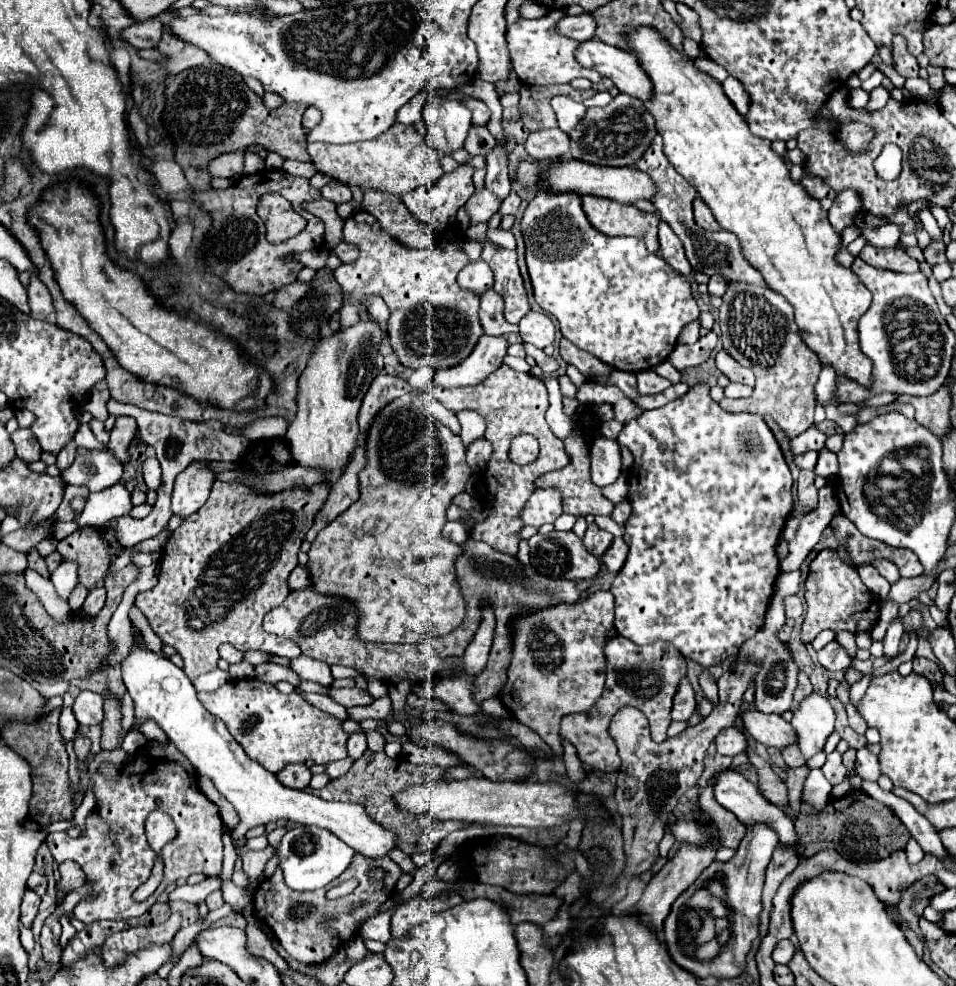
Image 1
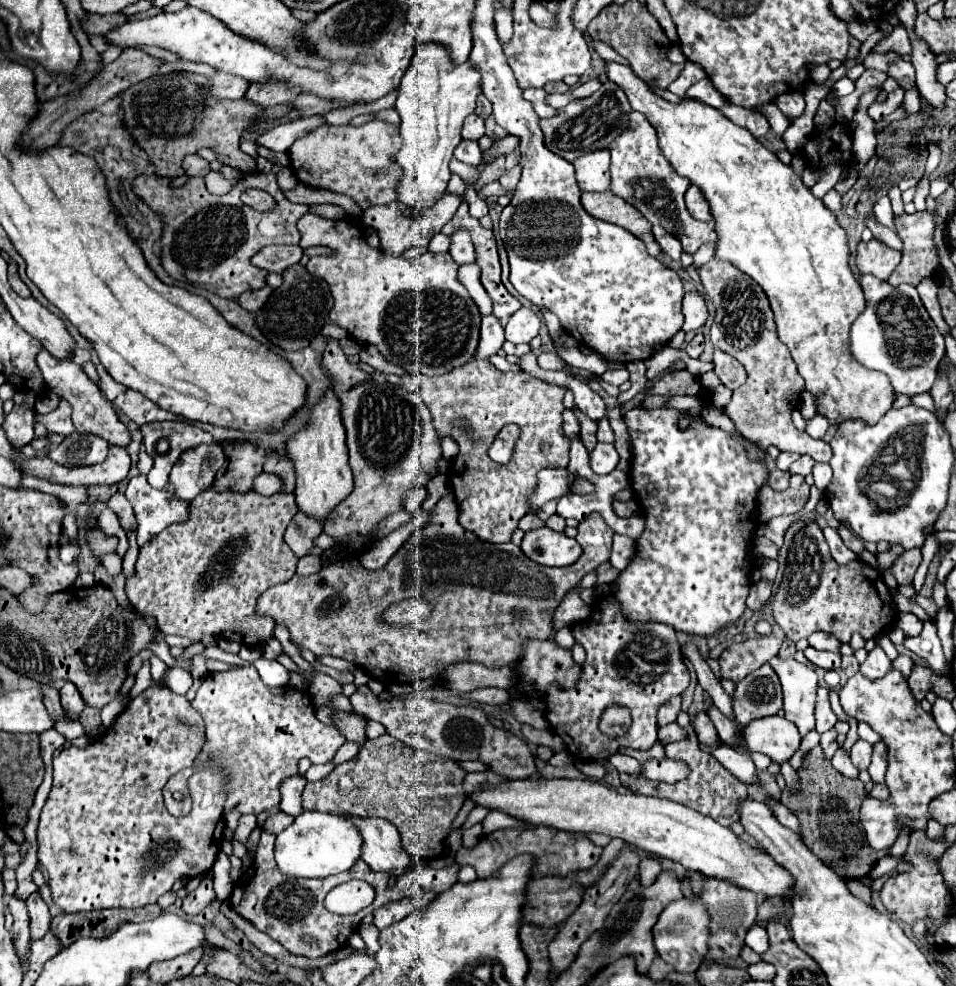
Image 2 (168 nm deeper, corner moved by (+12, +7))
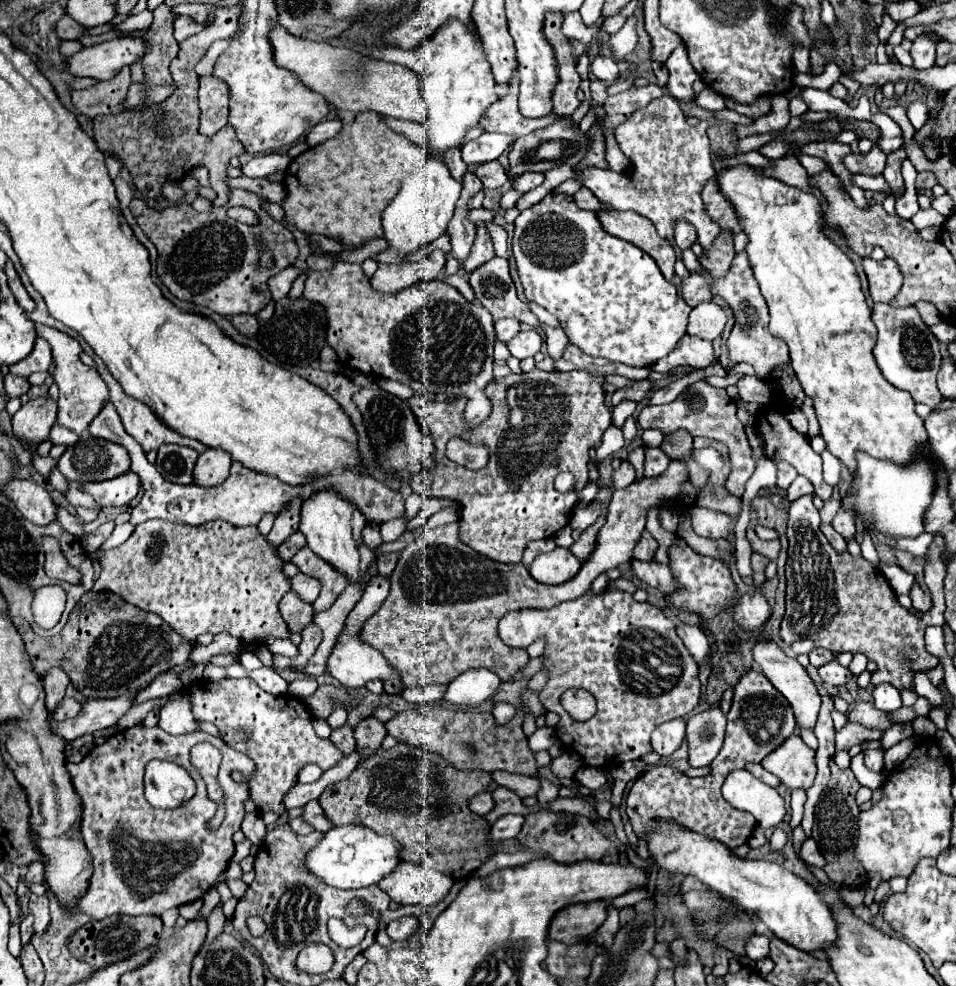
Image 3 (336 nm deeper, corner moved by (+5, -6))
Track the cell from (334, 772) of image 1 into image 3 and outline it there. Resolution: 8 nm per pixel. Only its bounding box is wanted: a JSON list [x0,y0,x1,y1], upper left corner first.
[355,718,387,758]

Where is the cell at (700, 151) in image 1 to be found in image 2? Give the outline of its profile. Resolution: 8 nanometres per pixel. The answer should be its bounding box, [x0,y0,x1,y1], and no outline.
[604,61,894,423]

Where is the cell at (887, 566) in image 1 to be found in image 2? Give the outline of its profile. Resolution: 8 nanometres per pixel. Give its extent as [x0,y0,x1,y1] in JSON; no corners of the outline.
[838,525,866,555]

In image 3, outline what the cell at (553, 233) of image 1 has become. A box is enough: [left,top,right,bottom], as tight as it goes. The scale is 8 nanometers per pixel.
[513,194,691,368]

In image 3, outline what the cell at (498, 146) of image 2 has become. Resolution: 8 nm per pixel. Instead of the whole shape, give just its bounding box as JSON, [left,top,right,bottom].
[475,162,507,188]

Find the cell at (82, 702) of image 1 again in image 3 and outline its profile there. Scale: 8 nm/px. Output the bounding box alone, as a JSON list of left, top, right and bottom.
[53,698,81,722]

